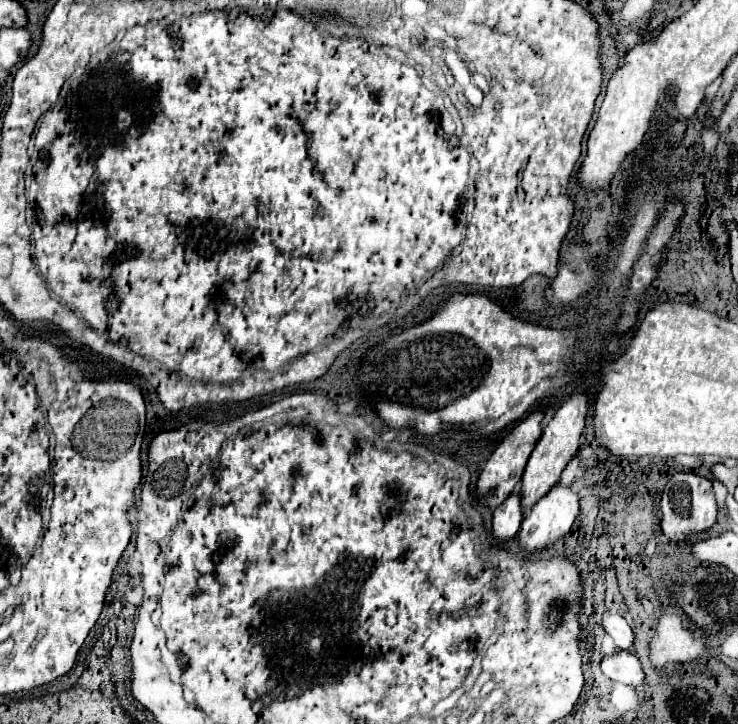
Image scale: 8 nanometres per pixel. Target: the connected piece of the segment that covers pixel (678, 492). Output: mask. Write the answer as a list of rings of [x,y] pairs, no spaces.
[[[674,473],[664,487],[660,509],[662,509],[662,531],[670,541],[676,539],[684,541],[694,533],[708,529],[716,521],[716,509],[718,509],[712,493],[712,481],[694,473]]]

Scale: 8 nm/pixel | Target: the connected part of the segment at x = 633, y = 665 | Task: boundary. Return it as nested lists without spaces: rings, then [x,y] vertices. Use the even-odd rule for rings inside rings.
[[[616,651],[614,655],[604,655],[600,661],[600,669],[606,677],[626,685],[640,687],[644,683],[644,671],[634,653]]]

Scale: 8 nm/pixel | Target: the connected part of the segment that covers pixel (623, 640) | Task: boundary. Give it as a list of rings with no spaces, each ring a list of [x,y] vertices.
[[[604,613],[602,619],[600,619],[604,631],[614,639],[614,643],[620,647],[620,649],[630,649],[632,645],[632,629],[628,625],[628,621],[622,617],[622,615],[612,615],[612,613]]]

